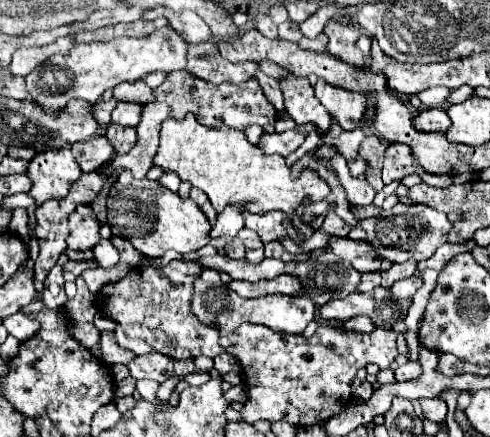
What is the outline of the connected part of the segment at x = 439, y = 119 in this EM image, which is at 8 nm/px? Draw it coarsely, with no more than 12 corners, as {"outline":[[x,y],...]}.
{"outline":[[423,109],[413,117],[419,131],[447,131],[445,109]]}

